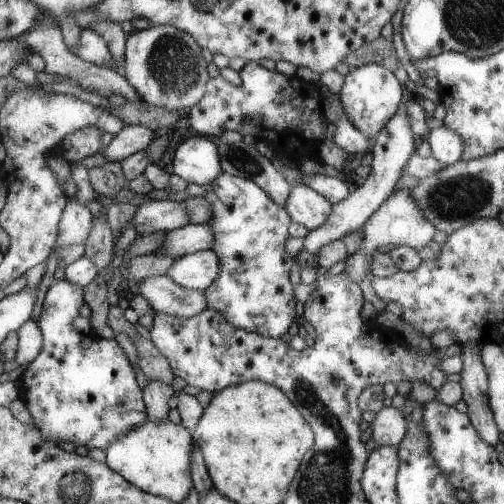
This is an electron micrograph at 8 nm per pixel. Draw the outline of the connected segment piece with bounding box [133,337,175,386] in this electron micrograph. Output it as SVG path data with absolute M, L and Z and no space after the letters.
M134 338L137 348L138 365L142 373L148 380L158 380L170 386L174 380L175 374L167 360L164 358L154 343L148 338Z

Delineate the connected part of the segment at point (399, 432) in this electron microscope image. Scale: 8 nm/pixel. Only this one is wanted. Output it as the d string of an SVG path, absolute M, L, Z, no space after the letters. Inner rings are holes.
M384 407L376 413L372 426L371 438L378 446L397 447L406 436L406 418L402 410L396 407Z

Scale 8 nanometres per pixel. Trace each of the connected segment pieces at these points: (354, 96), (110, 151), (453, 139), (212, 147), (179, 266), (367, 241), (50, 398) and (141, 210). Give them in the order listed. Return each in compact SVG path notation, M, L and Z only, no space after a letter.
M364 64L351 69L345 76L338 96L343 111L352 120L352 124L372 140L384 130L405 101L404 90L398 78L390 72L390 69L377 64Z
M127 125L115 134L108 146L102 148L102 152L108 160L120 163L125 158L144 151L159 134L144 125Z
M445 126L430 130L426 141L430 145L432 156L442 167L457 163L465 152L462 136Z
M192 136L178 146L172 170L188 184L212 184L223 173L218 146L204 136Z
M213 250L198 251L178 257L168 268L168 275L176 284L190 290L212 287L221 275L221 258Z
M408 188L394 190L390 196L378 206L378 210L368 218L362 228L362 242L359 250L350 255L346 260L344 272L352 278L356 284L361 284L367 277L371 277L372 256L378 250L386 250L391 247L406 245L414 250L420 250L431 242L436 234L436 227L426 220L422 210L418 208L414 198L410 196Z
M66 279L51 284L38 320L44 348L18 380L18 399L24 402L33 419L32 425L41 429L46 440L57 445L70 442L78 451L106 452L126 432L140 428L148 412L142 402L136 372L130 370L120 344L114 339L90 338L90 334L75 328L74 320L84 304L87 303L80 286Z
M177 198L170 200L156 200L144 202L138 209L134 217L129 222L134 226L138 235L149 232L170 232L177 228L184 228L190 224L188 212Z

